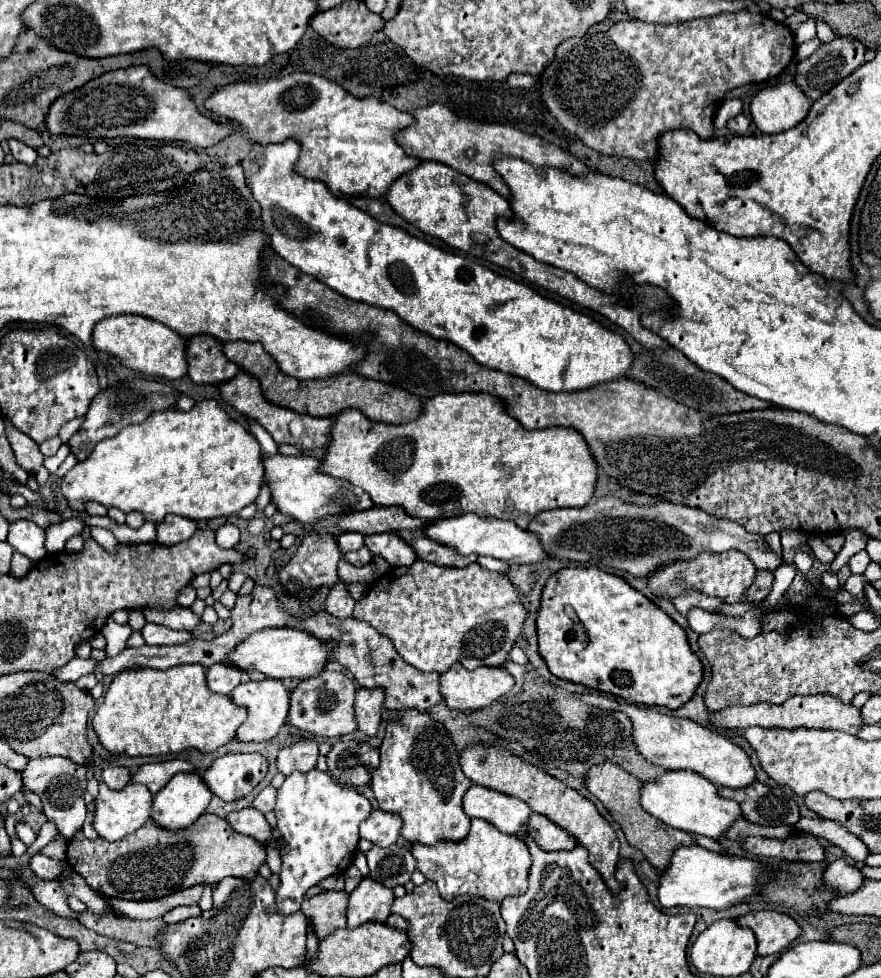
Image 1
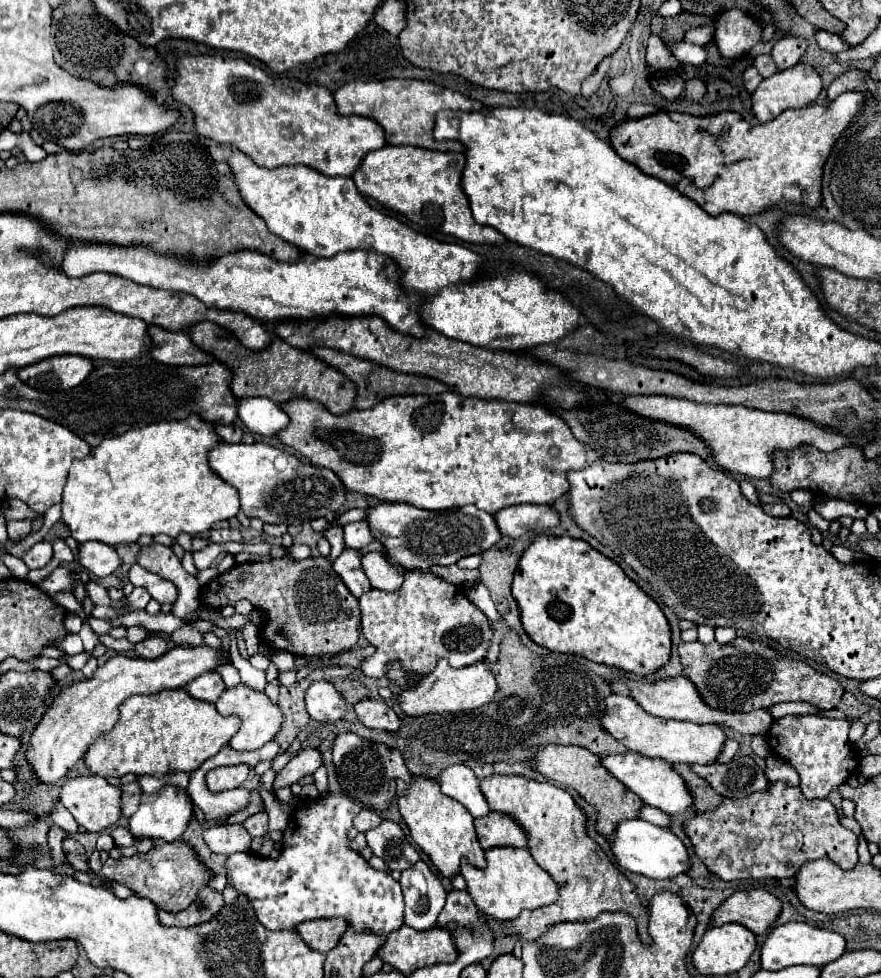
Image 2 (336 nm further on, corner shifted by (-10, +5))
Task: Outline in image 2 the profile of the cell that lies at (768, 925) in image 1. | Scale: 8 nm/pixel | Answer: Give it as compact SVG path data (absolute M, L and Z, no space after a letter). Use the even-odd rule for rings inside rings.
M741 890L719 904L711 916L715 926L739 922L755 934L763 934L771 928L781 912L781 900L765 890Z

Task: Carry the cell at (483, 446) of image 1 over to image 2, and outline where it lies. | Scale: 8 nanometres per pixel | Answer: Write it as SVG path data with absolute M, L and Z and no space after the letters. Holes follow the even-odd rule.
M443 392L437 396L389 396L387 400L381 400L379 404L375 404L369 410L349 410L339 416L325 412L325 408L321 404L317 406L313 400L303 400L303 398L291 398L291 400L283 402L281 408L289 416L287 428L277 432L277 438L285 446L291 446L293 450L297 450L305 458L309 458L311 464L333 470L341 478L345 488L359 492L359 494L375 496L381 502L407 502L407 504L413 504L413 506L419 506L425 510L447 510L447 508L455 508L455 506L475 504L477 508L481 508L489 514L495 514L495 512L499 512L507 506L515 506L515 504L553 504L557 498L561 498L569 492L567 470L581 470L583 466L587 466L585 446L571 434L567 422L561 416L557 416L555 412L551 412L539 404L463 398L461 394L455 394L455 392Z

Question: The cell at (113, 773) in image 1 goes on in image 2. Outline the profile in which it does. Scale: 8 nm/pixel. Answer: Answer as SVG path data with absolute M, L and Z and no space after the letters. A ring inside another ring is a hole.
M131 782L131 784L125 784L121 788L121 810L123 810L123 816L129 818L137 812L139 808L139 798L141 798L141 788L137 782Z

